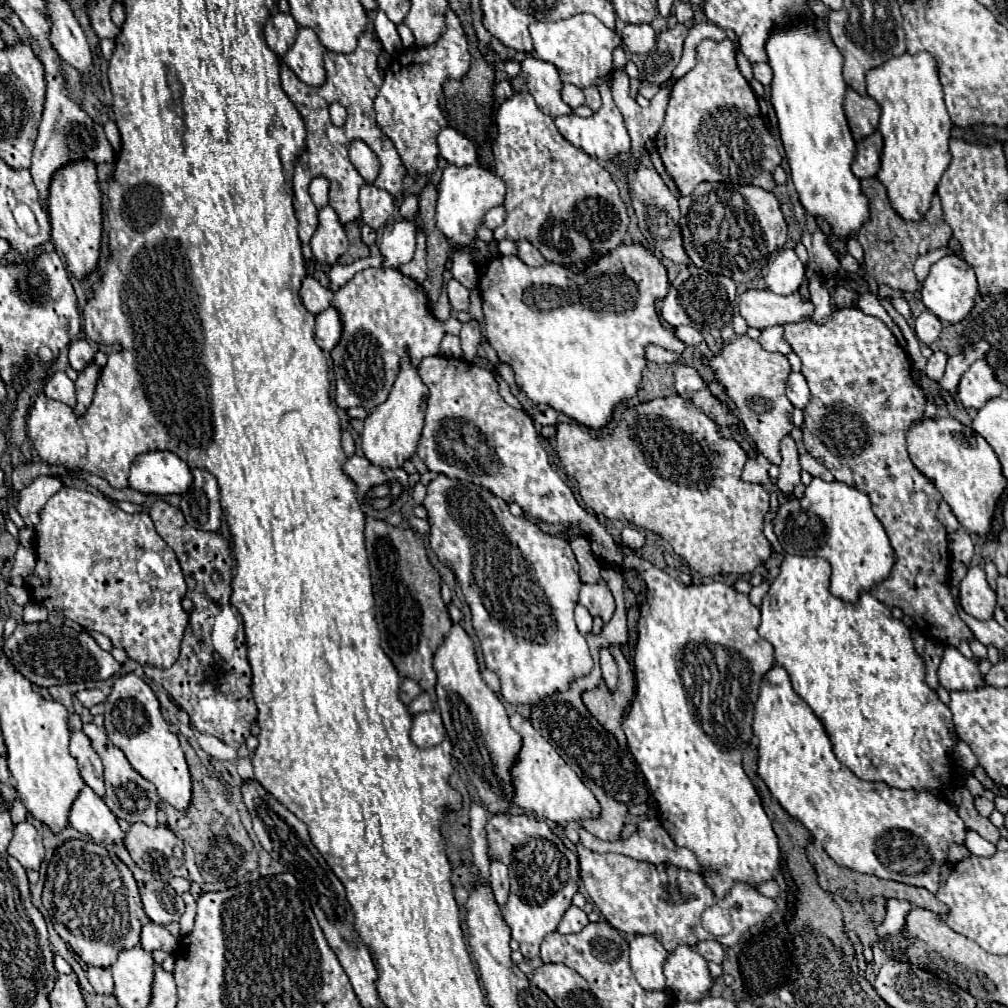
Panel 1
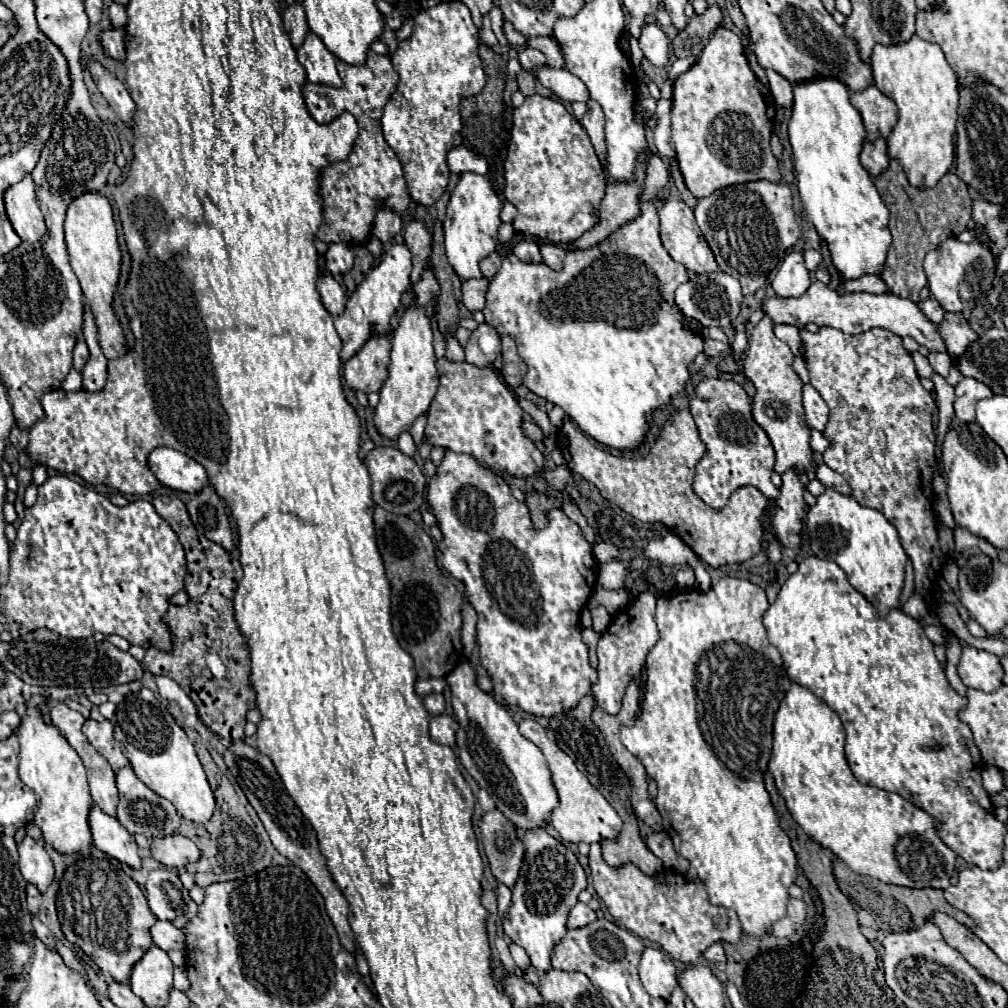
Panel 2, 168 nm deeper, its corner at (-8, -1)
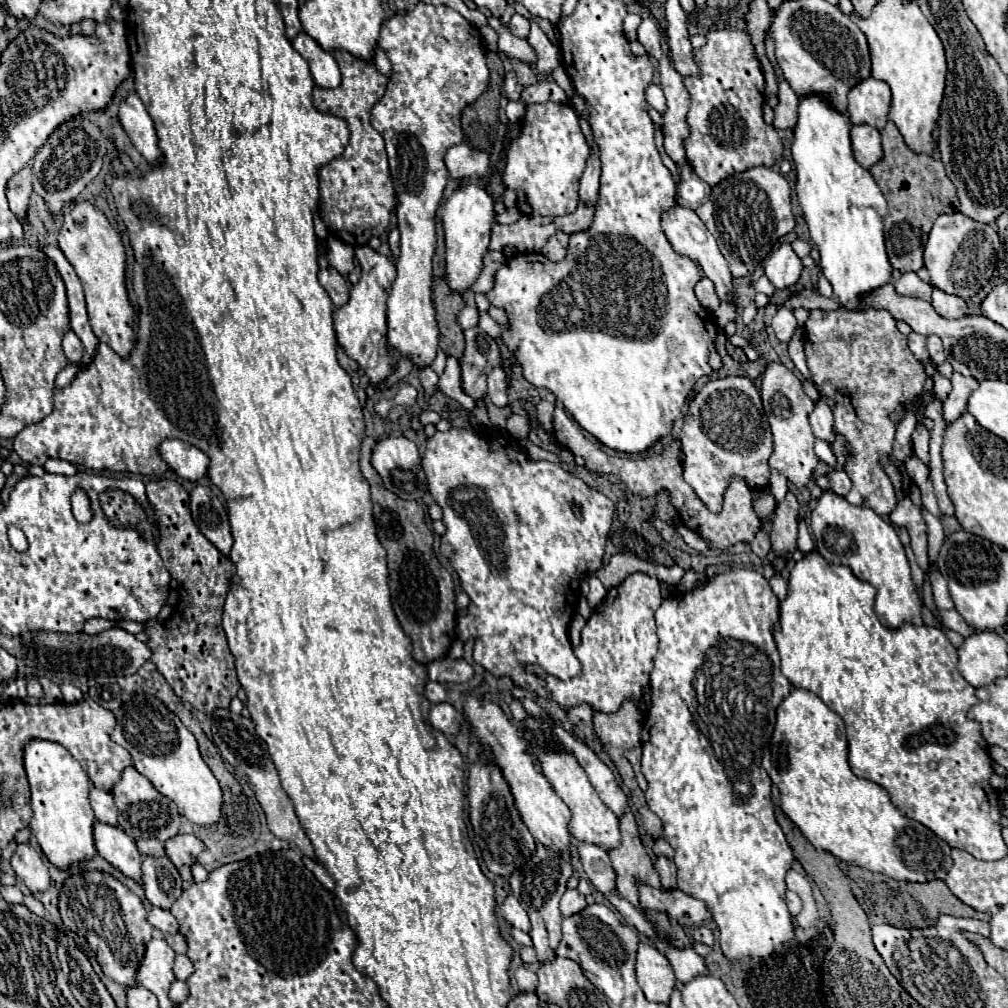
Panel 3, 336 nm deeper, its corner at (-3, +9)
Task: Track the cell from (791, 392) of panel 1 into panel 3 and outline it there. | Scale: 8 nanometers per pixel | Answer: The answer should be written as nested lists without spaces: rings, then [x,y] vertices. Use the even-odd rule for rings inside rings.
[[[817,402],[815,404],[815,410],[811,412],[809,422],[811,422],[811,428],[813,428],[815,438],[819,438],[819,440],[823,440],[827,444],[833,444],[835,442],[833,412],[831,412],[831,408],[825,402]]]

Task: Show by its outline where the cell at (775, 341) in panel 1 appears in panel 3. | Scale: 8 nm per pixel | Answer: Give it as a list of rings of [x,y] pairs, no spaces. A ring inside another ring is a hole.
[[[781,306],[781,308],[777,310],[777,314],[773,316],[773,330],[775,330],[777,338],[779,338],[781,342],[789,344],[789,340],[791,340],[795,328],[797,328],[797,322],[795,322],[793,312],[791,312],[789,308]]]

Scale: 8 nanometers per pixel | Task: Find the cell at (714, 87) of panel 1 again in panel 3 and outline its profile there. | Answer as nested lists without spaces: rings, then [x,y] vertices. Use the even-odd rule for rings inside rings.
[[[739,30],[709,32],[707,44],[695,52],[695,62],[701,74],[683,80],[691,100],[687,114],[691,136],[685,148],[693,172],[713,186],[755,166],[771,168],[783,152],[783,142],[777,130],[763,120],[765,80],[749,34]]]

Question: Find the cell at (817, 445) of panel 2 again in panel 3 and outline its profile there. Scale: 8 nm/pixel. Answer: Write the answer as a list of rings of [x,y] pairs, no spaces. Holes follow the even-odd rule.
[[[817,440],[817,442],[815,442],[815,454],[817,454],[817,458],[819,458],[821,462],[825,462],[829,468],[835,466],[835,454],[833,454],[831,446],[825,444],[823,440]]]

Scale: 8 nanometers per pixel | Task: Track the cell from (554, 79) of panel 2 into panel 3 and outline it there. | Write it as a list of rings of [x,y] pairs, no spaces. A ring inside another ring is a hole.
[[[489,16],[489,26],[499,34],[499,50],[505,52],[509,58],[517,58],[517,60],[523,60],[523,62],[529,62],[529,64],[537,60],[537,54],[529,46],[529,42],[513,36],[511,30],[503,24],[501,18]]]

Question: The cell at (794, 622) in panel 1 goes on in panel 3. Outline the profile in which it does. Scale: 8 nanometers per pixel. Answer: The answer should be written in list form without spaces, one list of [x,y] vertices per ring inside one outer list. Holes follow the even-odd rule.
[[[815,550],[805,560],[797,562],[791,568],[789,574],[791,574],[789,576],[789,596],[779,606],[781,630],[773,634],[775,642],[777,642],[779,658],[781,658],[781,672],[791,682],[791,686],[817,694],[831,710],[835,710],[845,720],[847,740],[849,740],[849,766],[851,766],[853,774],[883,786],[889,792],[891,802],[899,812],[903,812],[907,818],[913,818],[913,820],[921,822],[923,826],[927,826],[929,830],[933,830],[951,848],[965,850],[979,860],[999,860],[999,858],[1003,858],[1007,854],[1007,846],[1001,838],[1001,824],[999,824],[999,814],[1001,812],[999,812],[999,804],[997,804],[999,794],[989,786],[989,778],[993,774],[993,768],[991,768],[991,758],[989,758],[989,752],[987,752],[987,742],[981,736],[981,726],[979,726],[979,722],[973,722],[973,720],[967,718],[969,708],[977,704],[977,696],[975,696],[975,688],[957,672],[957,648],[947,640],[947,636],[941,630],[931,628],[931,626],[903,624],[897,630],[889,630],[887,626],[883,626],[879,622],[875,610],[873,610],[875,588],[871,584],[861,582],[859,578],[855,578],[853,572],[847,566],[829,564]]]

